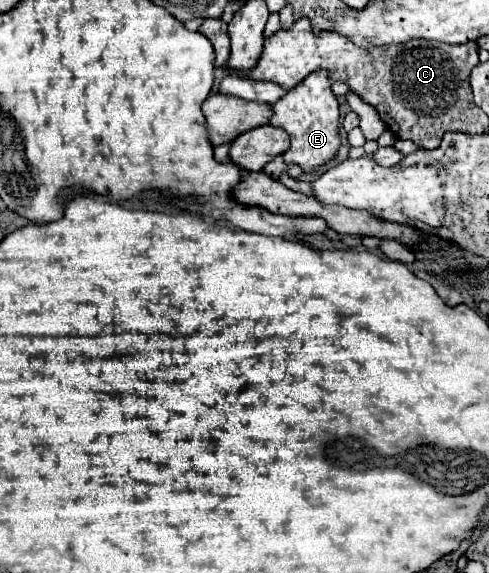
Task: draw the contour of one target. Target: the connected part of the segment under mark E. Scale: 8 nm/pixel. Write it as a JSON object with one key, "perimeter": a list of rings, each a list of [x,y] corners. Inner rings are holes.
{"perimeter":[[[325,70],[311,72],[307,80],[297,84],[293,90],[289,90],[279,102],[273,104],[273,118],[271,124],[283,128],[291,136],[291,148],[283,154],[283,160],[287,164],[297,164],[303,172],[313,174],[323,164],[333,160],[337,156],[337,150],[341,146],[339,140],[339,104],[335,94],[331,94],[329,78]]]}

